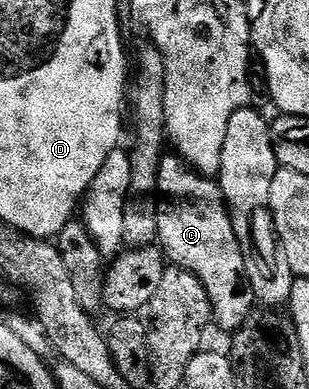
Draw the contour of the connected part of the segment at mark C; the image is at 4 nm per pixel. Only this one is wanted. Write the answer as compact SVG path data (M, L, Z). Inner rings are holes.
M168 152L158 166L156 190L160 192L156 236L163 255L173 265L197 276L210 298L215 323L218 321L226 330L241 331L256 308L256 299L244 283L245 260L220 184L191 170L177 153Z

